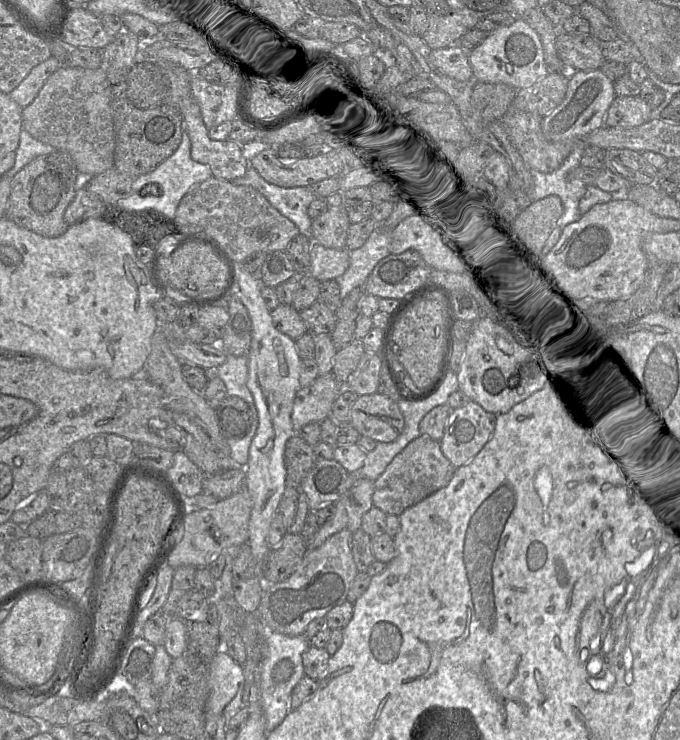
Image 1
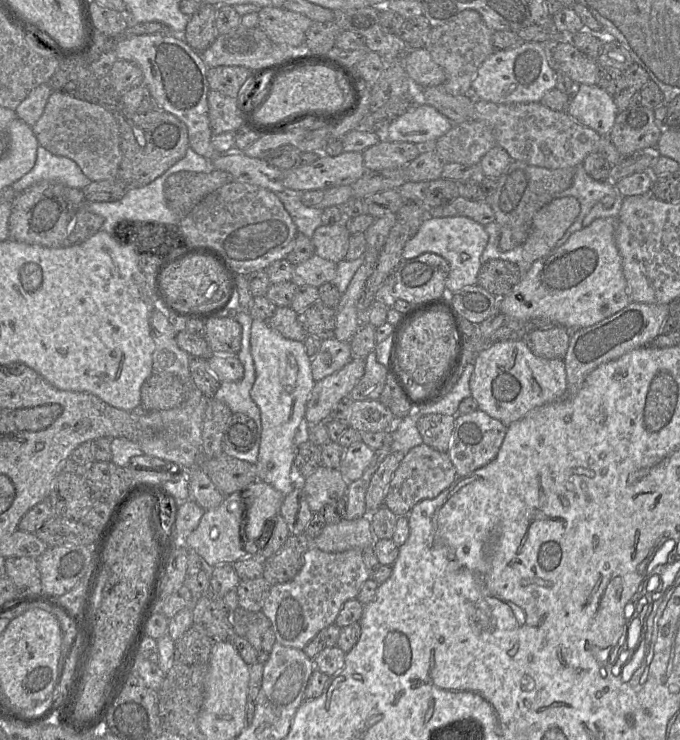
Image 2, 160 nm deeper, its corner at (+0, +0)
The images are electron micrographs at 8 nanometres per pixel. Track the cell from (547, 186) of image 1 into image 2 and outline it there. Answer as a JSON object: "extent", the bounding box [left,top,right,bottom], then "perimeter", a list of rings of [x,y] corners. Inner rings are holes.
{"extent":[556,164,624,247],"perimeter":[[[582,164],[575,168],[572,185],[560,192],[559,197],[575,197],[579,201],[580,212],[573,224],[557,242],[556,247],[565,244],[573,233],[583,228],[582,222],[585,216],[607,195],[614,197],[615,201],[623,202],[624,197],[618,192],[615,183],[593,179],[587,174]]]}

